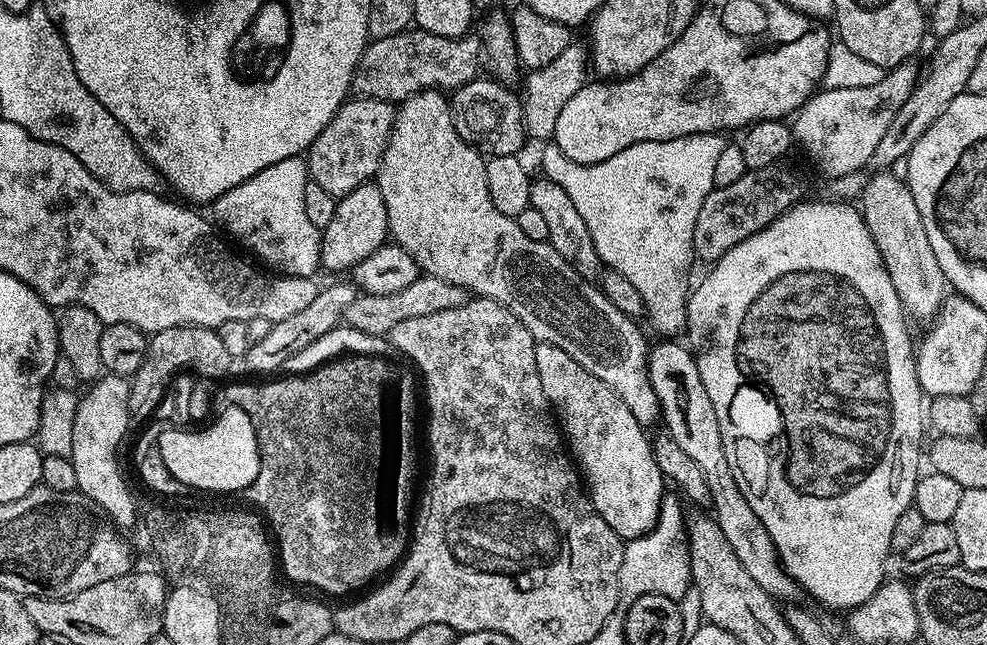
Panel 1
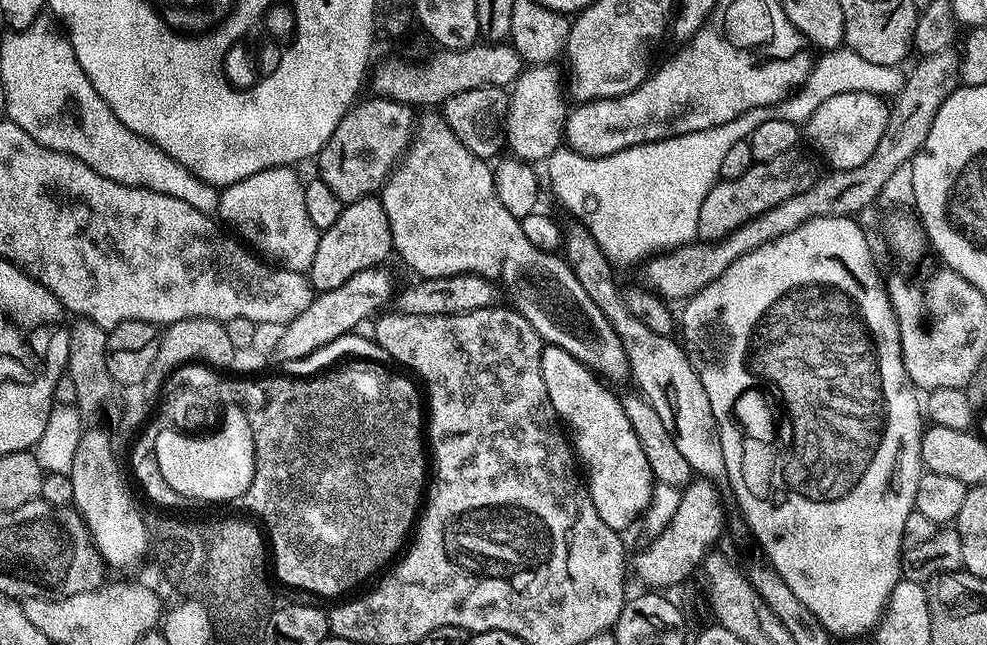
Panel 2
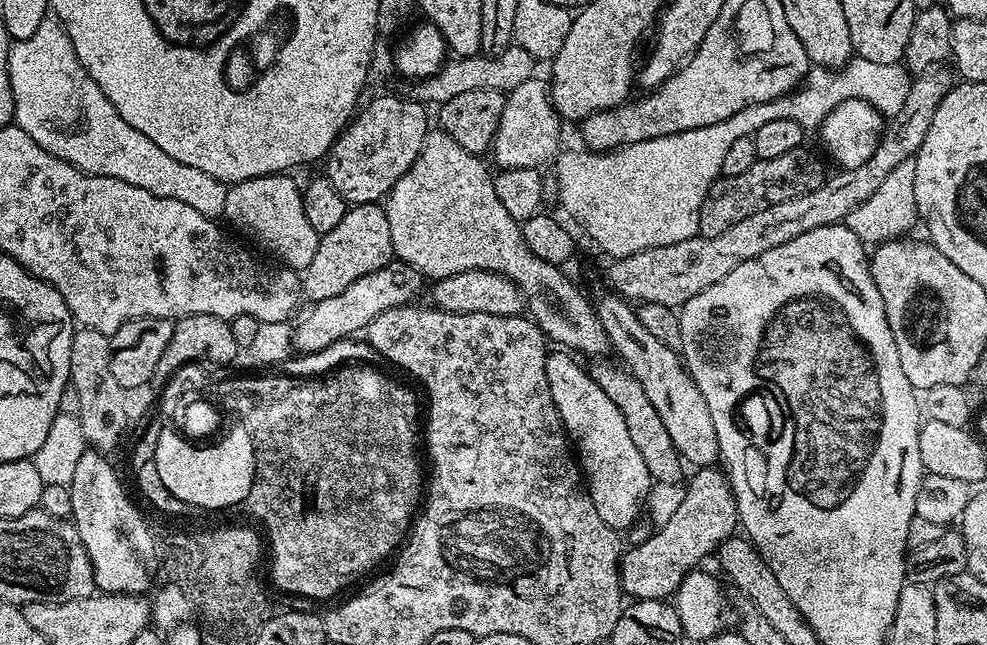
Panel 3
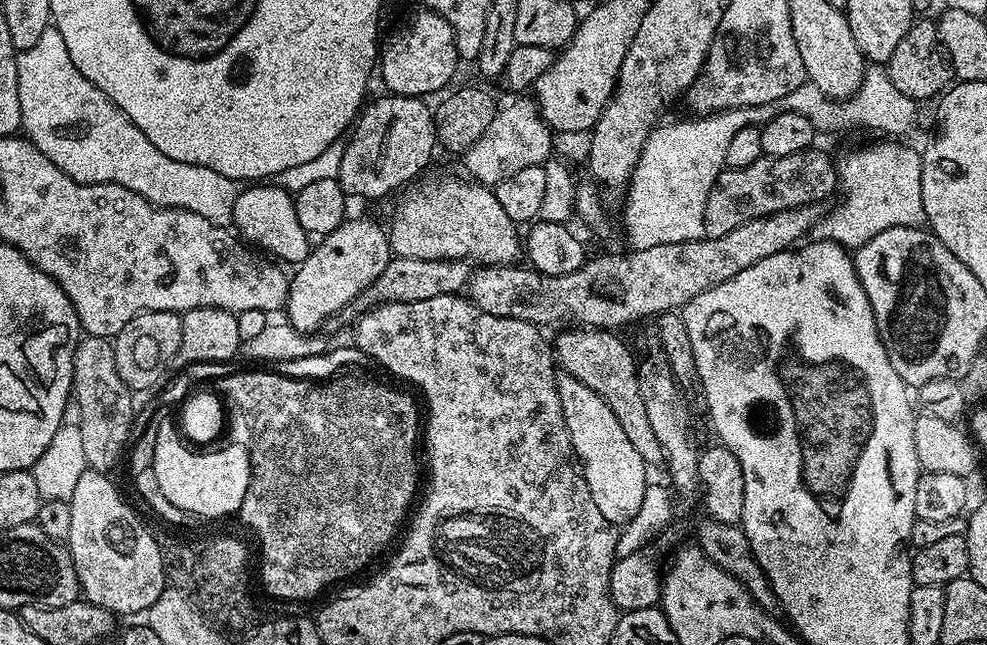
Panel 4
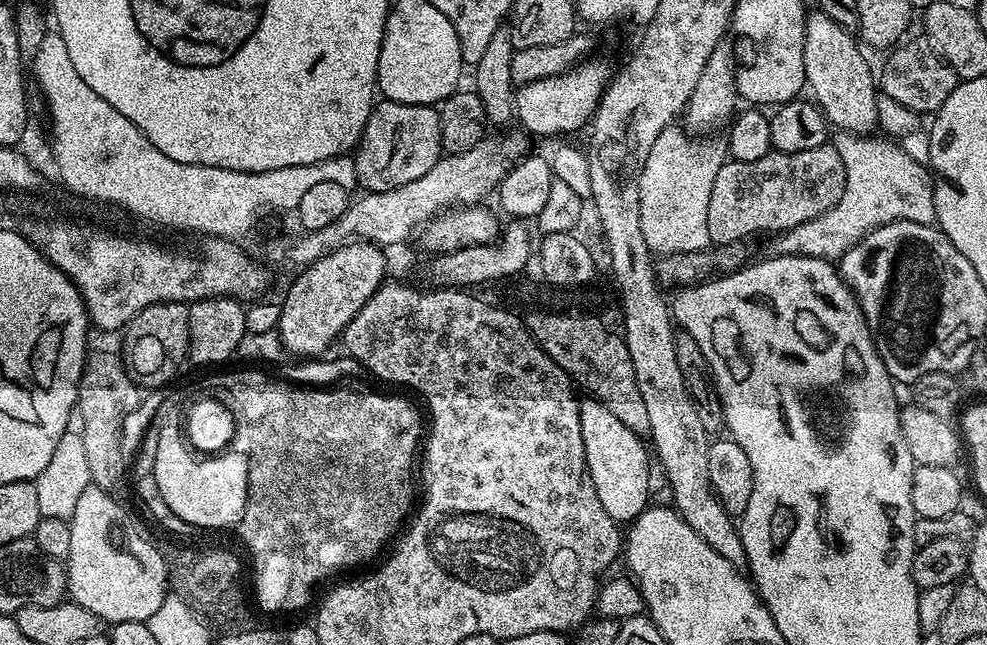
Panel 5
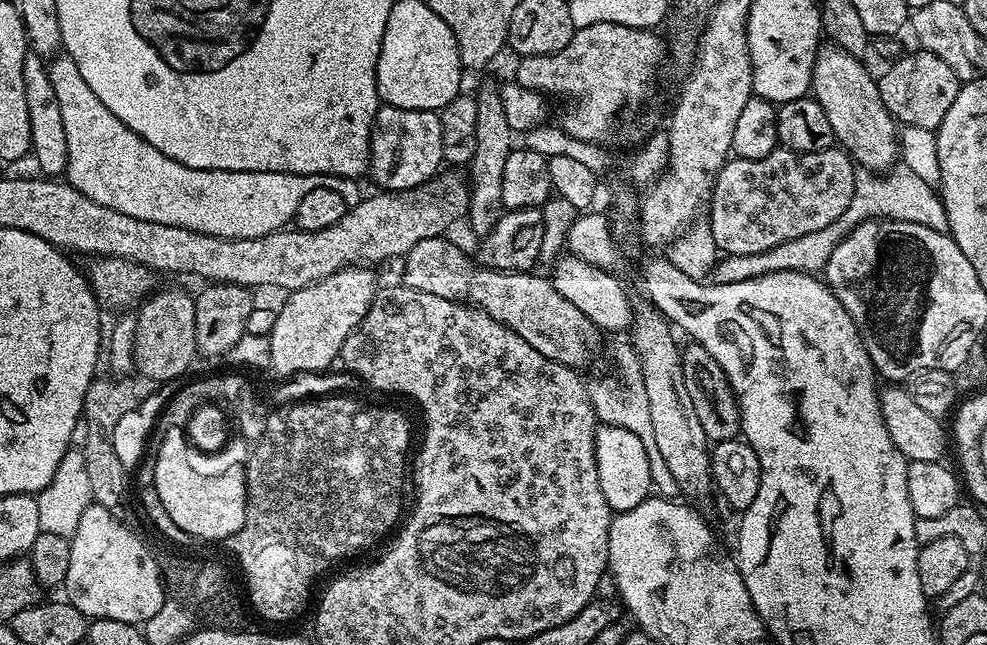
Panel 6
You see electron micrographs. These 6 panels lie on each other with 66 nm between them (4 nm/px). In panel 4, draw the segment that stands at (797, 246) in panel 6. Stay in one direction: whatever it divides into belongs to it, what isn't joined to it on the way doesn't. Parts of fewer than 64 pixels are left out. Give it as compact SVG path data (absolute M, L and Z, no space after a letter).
M884 142L888 144L872 144L869 148L860 148L852 152L838 168L838 176L842 181L842 188L848 191L848 197L829 211L814 232L819 239L833 240L843 248L855 250L870 242L874 234L882 234L882 230L891 228L918 228L925 223L926 217L922 206L922 156L919 151L900 144L904 142Z

